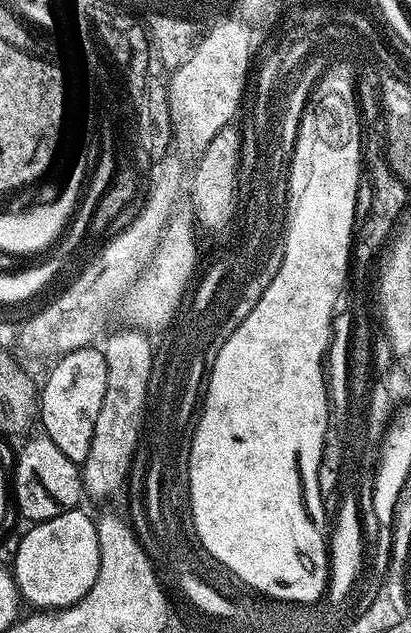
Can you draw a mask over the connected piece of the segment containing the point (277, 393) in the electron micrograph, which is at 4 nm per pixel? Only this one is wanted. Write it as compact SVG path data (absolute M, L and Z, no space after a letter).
M336 66L331 69L328 78L323 78L316 83L315 91L305 106L304 116L301 118L300 129L297 130L296 145L293 148L292 163L288 170L288 199L287 199L287 215L286 215L286 231L284 234L285 240L285 257L282 258L281 269L274 276L274 280L267 286L266 292L262 294L262 298L258 299L257 305L254 306L250 314L246 315L245 320L226 340L226 346L223 347L220 360L216 363L216 373L212 379L211 399L208 399L207 415L204 415L203 424L200 426L199 435L196 436L195 452L192 458L192 486L187 493L192 499L192 521L196 527L196 536L203 536L208 548L220 556L221 560L225 560L235 568L236 572L244 576L246 580L250 580L252 584L260 585L260 588L268 589L268 592L273 592L278 596L296 597L299 600L308 600L316 596L320 592L320 586L327 583L329 579L329 541L326 539L326 530L324 534L324 500L325 493L321 492L318 486L318 474L320 473L320 438L324 430L324 400L329 396L329 385L326 383L326 353L329 351L329 343L332 339L332 321L333 317L338 312L336 303L340 300L340 291L344 288L344 283L350 280L350 249L353 247L353 229L357 227L356 221L356 191L360 188L360 116L356 113L356 100L352 95L355 94L356 88L351 84L350 80L354 78L354 72L348 66Z

